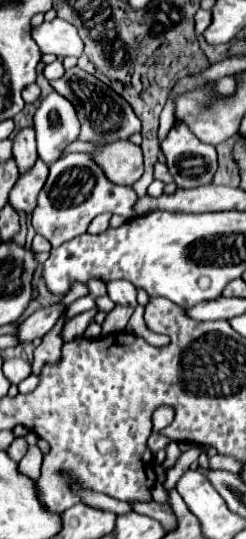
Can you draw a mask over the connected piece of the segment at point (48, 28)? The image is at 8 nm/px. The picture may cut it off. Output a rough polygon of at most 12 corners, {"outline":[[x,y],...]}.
{"outline":[[59,17],[31,27],[41,53],[79,57],[77,29]]}

